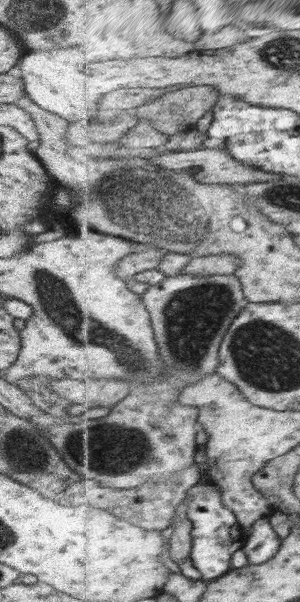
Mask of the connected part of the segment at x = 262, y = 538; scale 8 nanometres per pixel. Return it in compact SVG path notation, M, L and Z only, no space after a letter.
M269 517L259 519L251 528L253 537L245 545L245 551L249 555L249 563L259 565L277 555L277 551L281 547L281 539L277 537L277 533L271 527Z

